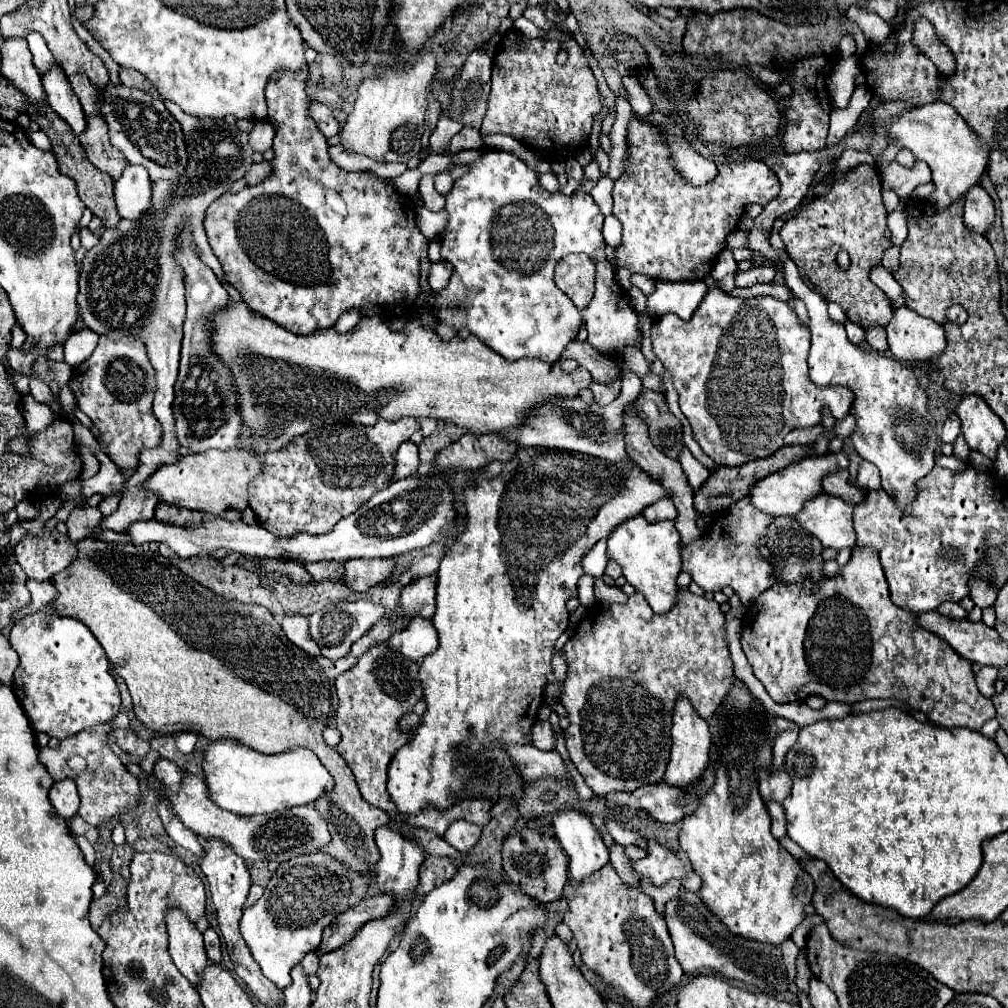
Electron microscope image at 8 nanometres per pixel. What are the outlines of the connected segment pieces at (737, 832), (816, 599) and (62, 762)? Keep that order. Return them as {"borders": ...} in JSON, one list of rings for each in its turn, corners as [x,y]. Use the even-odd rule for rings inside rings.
{"borders":[[[[737,677],[723,705],[717,711],[717,721],[727,721],[729,725],[721,743],[713,747],[717,779],[711,791],[701,797],[699,807],[683,819],[679,831],[679,845],[687,853],[693,871],[703,879],[703,887],[699,891],[701,899],[729,927],[729,931],[741,937],[751,937],[755,941],[779,945],[781,941],[791,937],[793,929],[803,921],[803,907],[813,897],[813,879],[801,867],[801,863],[791,853],[787,853],[771,835],[771,817],[767,815],[767,807],[757,789],[759,771],[767,771],[771,767],[771,751],[777,737],[777,729],[773,725],[775,721],[771,715],[765,713],[763,705],[755,701],[747,685]]],[[[853,547],[851,561],[841,573],[833,579],[825,579],[817,589],[813,589],[811,583],[803,583],[773,585],[763,591],[743,615],[741,645],[755,677],[777,703],[805,701],[811,695],[839,703],[899,699],[913,709],[923,711],[927,719],[937,725],[947,729],[969,727],[973,731],[981,731],[981,727],[995,717],[991,699],[983,697],[975,685],[971,663],[959,657],[953,649],[947,649],[945,641],[939,637],[917,627],[913,621],[907,621],[907,611],[891,603],[879,557],[871,549]],[[893,679],[901,681],[905,689],[901,691],[901,685],[893,685]]],[[[99,723],[99,727],[91,727],[87,731],[81,731],[79,735],[63,739],[55,749],[43,747],[39,751],[39,759],[47,767],[53,779],[65,779],[65,777],[73,781],[77,779],[77,791],[81,797],[79,815],[97,829],[105,827],[105,823],[123,813],[133,813],[141,801],[141,791],[137,785],[139,781],[109,749],[107,731],[111,731],[111,725]]]]}

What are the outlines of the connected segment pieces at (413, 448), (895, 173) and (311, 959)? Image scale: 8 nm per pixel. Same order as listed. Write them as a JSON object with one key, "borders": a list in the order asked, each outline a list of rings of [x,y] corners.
{"borders":[[[[405,441],[395,455],[395,473],[393,473],[393,481],[405,479],[411,473],[415,473],[419,467],[419,453],[417,453],[417,445],[413,445],[411,441]]],[[[891,161],[885,167],[879,167],[879,175],[885,187],[893,189],[901,199],[909,197],[909,193],[925,183],[931,183],[932,172],[925,161],[917,161],[913,167],[901,167],[899,163]]],[[[315,951],[309,953],[309,955],[301,961],[301,967],[303,967],[303,971],[305,971],[307,975],[315,975],[315,973],[317,973],[317,965],[319,965],[319,957],[317,957]]]]}

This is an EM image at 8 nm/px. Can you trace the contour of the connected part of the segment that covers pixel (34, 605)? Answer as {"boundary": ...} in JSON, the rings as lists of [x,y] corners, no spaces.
{"boundary":[[[27,579],[27,589],[29,589],[29,593],[31,593],[31,603],[14,613],[13,619],[15,623],[19,622],[25,616],[36,612],[41,605],[47,605],[47,603],[57,595],[57,591],[55,591],[55,587],[53,587],[51,581],[41,583],[41,581]]]}

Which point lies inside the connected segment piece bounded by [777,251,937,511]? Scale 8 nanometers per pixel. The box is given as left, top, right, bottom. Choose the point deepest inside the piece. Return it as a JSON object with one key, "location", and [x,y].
{"location":[894,431]}

